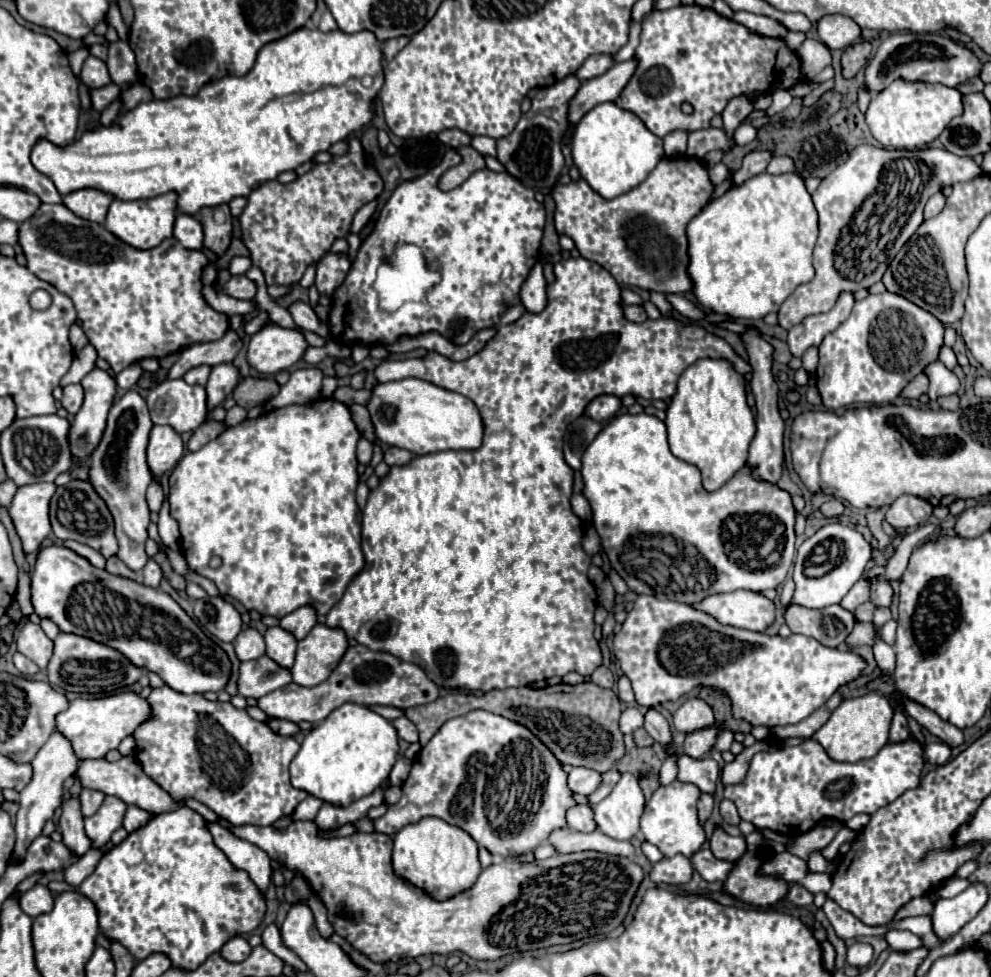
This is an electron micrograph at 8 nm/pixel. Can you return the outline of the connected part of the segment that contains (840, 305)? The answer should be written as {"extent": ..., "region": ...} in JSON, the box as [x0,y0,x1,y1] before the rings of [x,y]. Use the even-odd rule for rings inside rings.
{"extent":[787,291,855,357],"region":[[[845,291],[839,295],[839,299],[831,311],[805,317],[799,325],[791,327],[787,334],[787,344],[793,357],[801,357],[809,347],[819,347],[823,343],[825,335],[835,331],[837,325],[841,325],[841,321],[845,321],[845,317],[849,317],[853,303],[855,303],[853,293]]]}

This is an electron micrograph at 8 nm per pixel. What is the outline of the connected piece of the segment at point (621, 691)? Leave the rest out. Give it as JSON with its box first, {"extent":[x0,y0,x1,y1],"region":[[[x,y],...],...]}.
{"extent":[617,677,635,703],"region":[[[621,677],[621,679],[617,681],[617,695],[619,695],[619,699],[625,701],[625,703],[633,703],[633,701],[635,701],[633,691],[631,691],[631,683],[629,683],[627,677]]]}

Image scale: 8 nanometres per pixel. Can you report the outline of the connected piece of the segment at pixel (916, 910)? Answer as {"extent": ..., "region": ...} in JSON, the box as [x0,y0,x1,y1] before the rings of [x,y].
{"extent":[895,895,933,919],"region":[[[919,895],[913,897],[907,905],[903,905],[901,909],[897,909],[895,919],[903,919],[903,917],[915,917],[915,915],[931,915],[933,911],[933,903],[929,899],[929,895]]]}

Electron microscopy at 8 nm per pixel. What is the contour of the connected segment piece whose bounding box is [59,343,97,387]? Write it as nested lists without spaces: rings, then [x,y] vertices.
[[[87,343],[73,359],[73,365],[71,369],[67,371],[67,375],[61,379],[61,387],[67,387],[71,383],[79,383],[93,367],[95,367],[95,359],[97,359],[97,353],[95,353],[95,347],[91,343]]]

